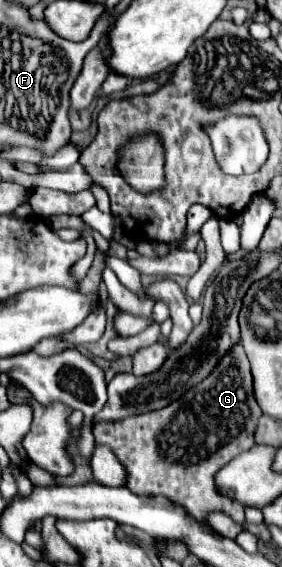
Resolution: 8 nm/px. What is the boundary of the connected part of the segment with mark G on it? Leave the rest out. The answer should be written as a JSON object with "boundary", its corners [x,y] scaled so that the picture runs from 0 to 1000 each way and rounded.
{"boundary":[[[858,608],[823,612],[773,640],[773,647],[745,658],[738,668],[660,690],[638,704],[603,711],[596,718],[574,718],[567,725],[532,725],[511,732],[475,732],[411,746],[340,746],[333,750],[333,771],[348,785],[376,785],[397,792],[397,799],[418,806],[418,813],[440,820],[454,841],[447,859],[482,873],[574,873],[596,877],[610,887],[631,887],[660,898],[660,905],[738,926],[730,912],[759,901],[801,905],[837,922],[865,922],[865,894],[851,887],[823,887],[816,880],[787,877],[759,859],[759,834],[794,824],[809,813],[844,806],[851,799],[894,792],[901,778],[894,767],[908,760],[908,746],[922,739],[929,725],[901,707],[894,693],[894,661],[887,661],[887,640],[858,616]]]}

